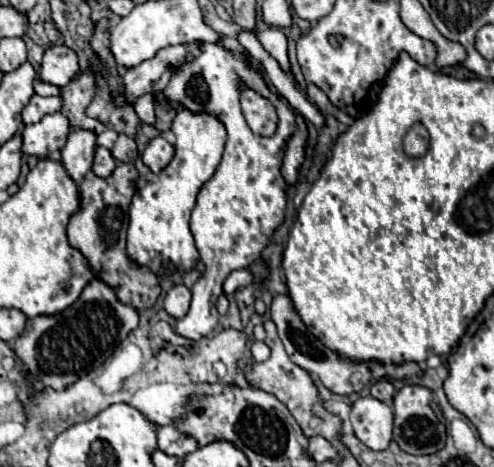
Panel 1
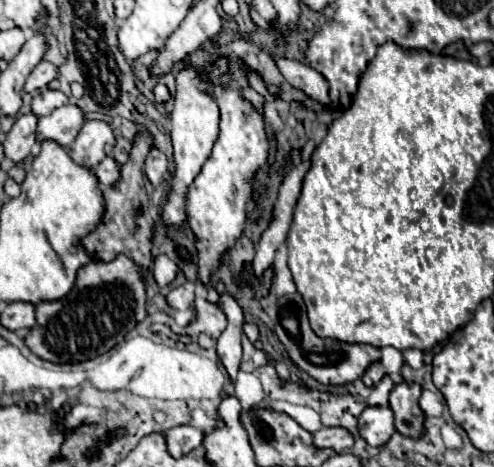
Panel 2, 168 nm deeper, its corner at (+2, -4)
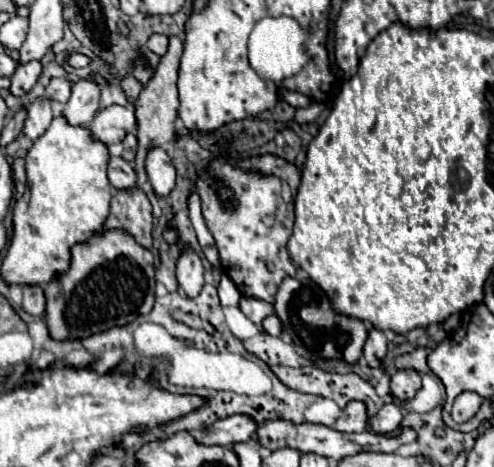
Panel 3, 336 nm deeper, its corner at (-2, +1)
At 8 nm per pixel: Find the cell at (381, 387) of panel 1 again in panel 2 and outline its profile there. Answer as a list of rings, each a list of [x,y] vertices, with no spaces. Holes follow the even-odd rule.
[[[376,361],[376,363],[372,363],[372,365],[366,369],[366,373],[362,375],[362,381],[364,381],[368,387],[372,387],[372,385],[376,385],[384,375],[386,375],[386,369],[382,367],[380,361]]]

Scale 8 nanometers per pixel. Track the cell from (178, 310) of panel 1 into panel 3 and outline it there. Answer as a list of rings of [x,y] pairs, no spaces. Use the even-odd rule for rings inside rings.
[[[186,248],[176,264],[176,278],[188,298],[196,298],[204,286],[204,268],[198,254]]]

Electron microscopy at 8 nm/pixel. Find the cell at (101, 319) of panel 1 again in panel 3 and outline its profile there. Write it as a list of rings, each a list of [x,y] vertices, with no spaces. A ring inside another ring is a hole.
[[[122,230],[94,234],[86,244],[76,244],[72,248],[68,274],[62,274],[56,282],[42,286],[46,294],[44,320],[50,338],[58,342],[84,340],[92,334],[106,332],[112,326],[126,326],[134,322],[140,314],[148,314],[152,310],[154,284],[154,254],[150,250],[142,248]]]

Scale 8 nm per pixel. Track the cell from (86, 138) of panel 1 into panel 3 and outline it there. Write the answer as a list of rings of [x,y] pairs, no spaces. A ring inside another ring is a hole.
[[[110,106],[100,110],[94,120],[90,122],[90,132],[94,140],[100,140],[102,144],[110,146],[116,142],[122,142],[122,138],[136,128],[134,110],[126,106]]]

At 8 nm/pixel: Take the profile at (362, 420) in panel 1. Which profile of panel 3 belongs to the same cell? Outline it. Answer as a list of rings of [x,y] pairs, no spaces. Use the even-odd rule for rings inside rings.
[[[384,404],[378,410],[378,414],[374,414],[370,418],[370,426],[378,434],[386,434],[386,432],[396,430],[400,426],[400,422],[402,422],[402,412],[396,404]]]

